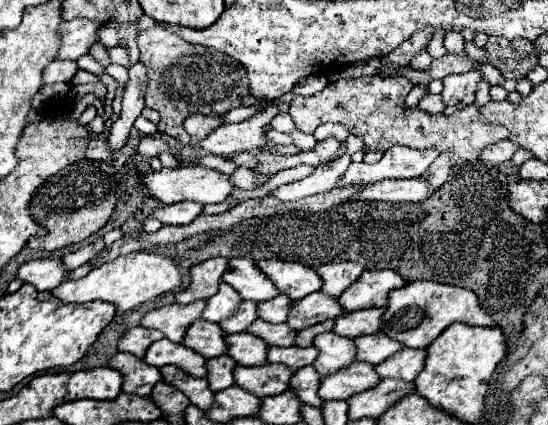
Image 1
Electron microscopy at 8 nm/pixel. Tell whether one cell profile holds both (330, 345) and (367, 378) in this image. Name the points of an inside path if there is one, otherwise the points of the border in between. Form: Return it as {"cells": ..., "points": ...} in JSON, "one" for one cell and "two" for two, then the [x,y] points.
{"cells":"two","points":[[322,378],[331,376],[342,368],[347,368],[356,360]]}

